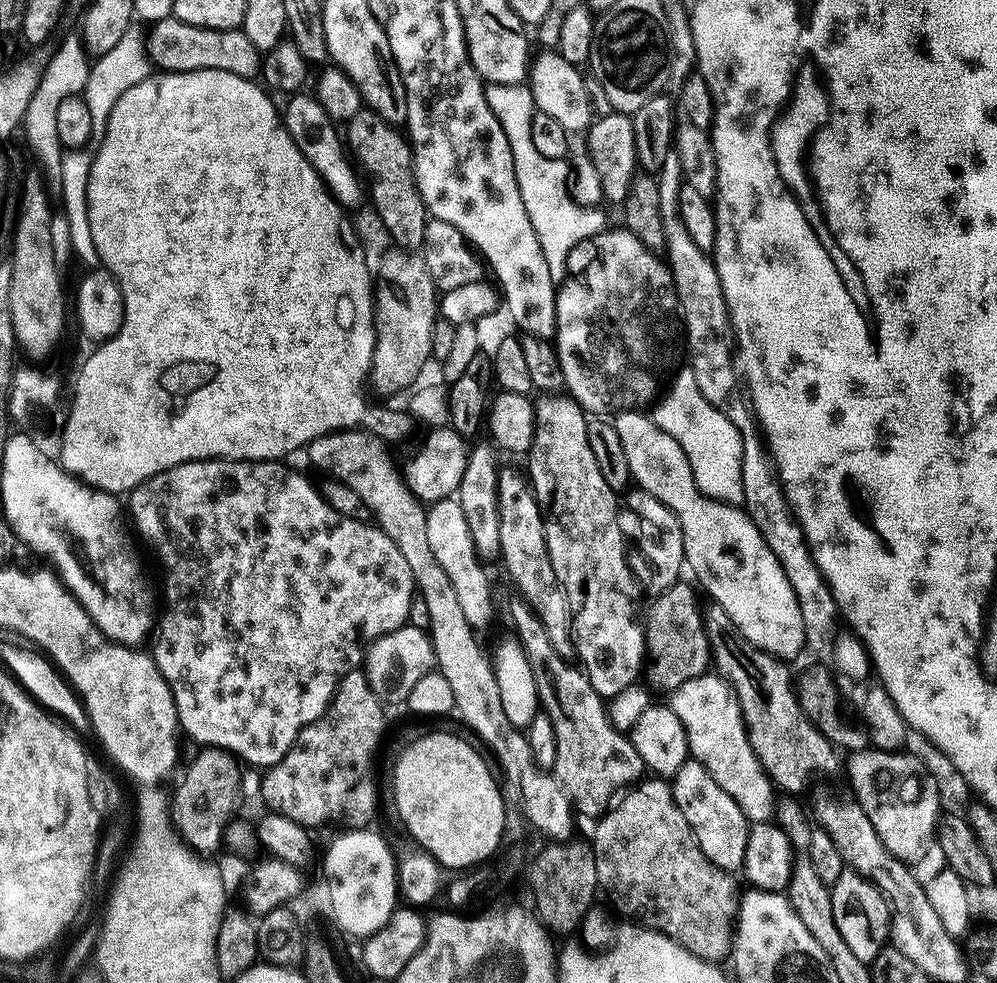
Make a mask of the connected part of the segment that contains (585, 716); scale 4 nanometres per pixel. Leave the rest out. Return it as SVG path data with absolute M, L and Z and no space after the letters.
M513 598L508 604L508 616L516 631L513 632L515 639L520 641L526 654L526 662L530 662L530 670L534 670L539 703L554 726L556 780L581 817L595 817L605 811L608 795L615 790L624 772L641 771L640 756L634 750L631 739L612 725L605 701L596 693L594 686L590 686L583 671L575 663L568 664L572 662L554 650L554 642L550 642L546 626L542 626L532 607L525 600Z

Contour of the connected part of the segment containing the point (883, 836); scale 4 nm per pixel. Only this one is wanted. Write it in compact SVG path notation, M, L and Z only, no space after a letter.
M865 750L853 752L847 758L855 803L874 826L886 850L897 860L922 859L938 831L936 815L942 810L942 803L935 779L925 772L920 758L907 750Z

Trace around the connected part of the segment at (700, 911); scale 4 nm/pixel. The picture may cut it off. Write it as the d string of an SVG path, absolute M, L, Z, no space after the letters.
M664 778L648 779L652 780L634 785L616 805L613 803L595 821L597 824L592 832L590 851L596 863L597 885L603 891L604 888L608 891L613 906L622 915L629 916L632 919L629 921L661 932L698 958L720 962L723 956L725 959L729 955L732 946L738 907L738 891L732 881L733 873L718 867L710 862L710 858L706 858L706 854L702 854L686 818L682 818L682 810L678 810L674 802L669 781Z

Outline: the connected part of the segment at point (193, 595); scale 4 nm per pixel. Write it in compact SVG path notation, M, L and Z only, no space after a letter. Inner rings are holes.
M191 460L151 476L133 488L127 497L136 532L156 555L164 571L164 617L161 620L159 617L150 655L172 691L179 727L183 731L185 728L197 740L197 745L224 748L245 765L257 764L260 770L278 763L302 729L313 724L328 709L340 679L363 665L366 649L373 640L408 624L410 598L414 594L413 570L406 566L406 558L402 558L402 550L398 550L394 540L375 523L338 514L324 499L319 487L315 488L296 472L287 472L282 465L275 460ZM202 600L212 604L210 612L204 610L208 606L202 606Z

